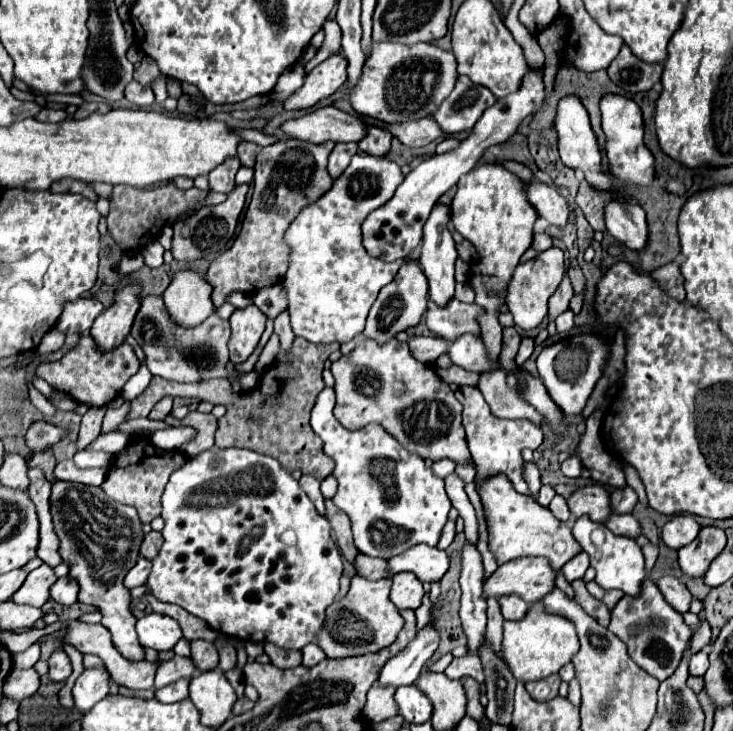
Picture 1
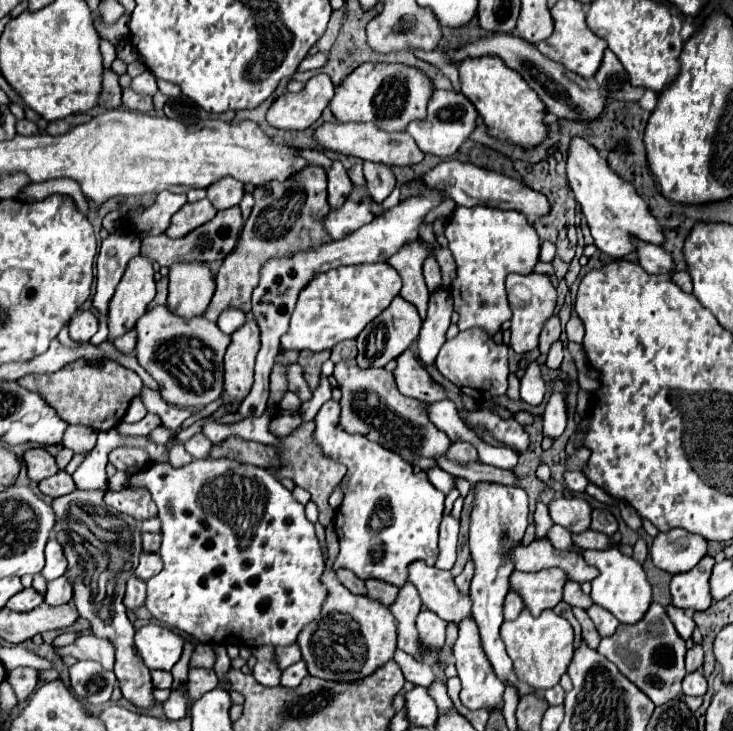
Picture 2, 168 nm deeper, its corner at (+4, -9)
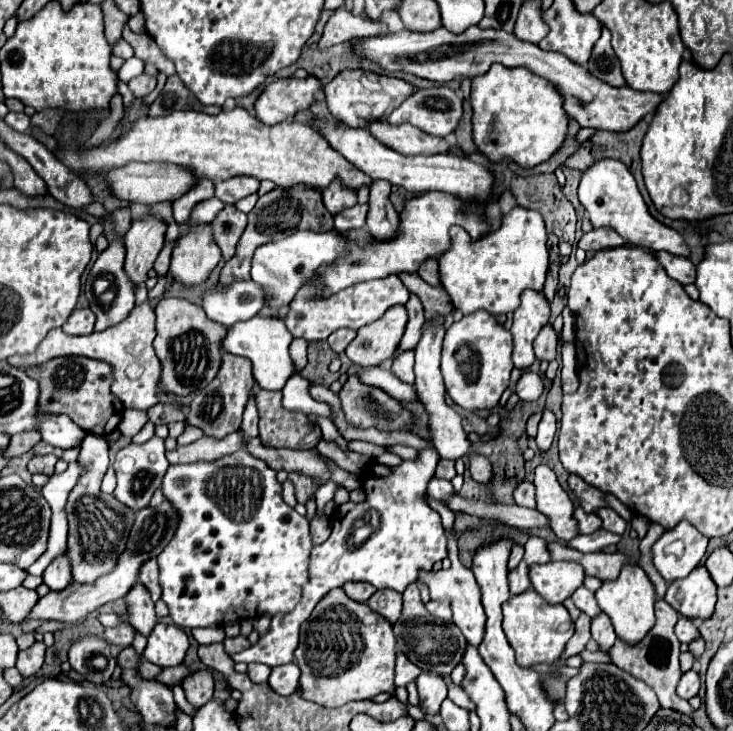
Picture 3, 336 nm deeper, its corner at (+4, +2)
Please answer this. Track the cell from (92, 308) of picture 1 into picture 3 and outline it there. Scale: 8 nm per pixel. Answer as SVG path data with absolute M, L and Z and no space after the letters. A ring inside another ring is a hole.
M74 309L68 321L62 325L68 335L88 335L94 331L94 313L90 309Z

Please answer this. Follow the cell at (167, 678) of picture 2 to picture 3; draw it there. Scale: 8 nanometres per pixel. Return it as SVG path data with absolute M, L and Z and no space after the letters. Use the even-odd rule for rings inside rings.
M142 661L142 665L138 665L138 675L140 677L146 677L146 679L154 679L158 673L160 673L162 669L160 667L156 667L154 663L150 663L150 661Z

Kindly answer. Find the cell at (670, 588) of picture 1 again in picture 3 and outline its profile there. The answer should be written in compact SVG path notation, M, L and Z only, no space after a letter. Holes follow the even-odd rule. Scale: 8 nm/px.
M680 617L676 623L676 637L680 643L692 643L694 639L700 637L700 633L698 633L694 621L686 621L684 617Z

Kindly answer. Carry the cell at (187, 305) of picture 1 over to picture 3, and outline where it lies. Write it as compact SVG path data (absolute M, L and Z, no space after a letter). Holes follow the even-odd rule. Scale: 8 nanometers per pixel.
M196 223L176 239L170 273L184 285L198 285L208 279L220 259L222 255L212 237L212 227L208 223Z

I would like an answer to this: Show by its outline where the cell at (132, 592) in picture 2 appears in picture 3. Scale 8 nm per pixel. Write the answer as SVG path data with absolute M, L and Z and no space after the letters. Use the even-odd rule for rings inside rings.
M134 585L134 589L130 589L130 593L126 595L126 605L130 609L130 623L134 625L134 629L148 637L158 623L158 617L150 593L146 593L146 587Z

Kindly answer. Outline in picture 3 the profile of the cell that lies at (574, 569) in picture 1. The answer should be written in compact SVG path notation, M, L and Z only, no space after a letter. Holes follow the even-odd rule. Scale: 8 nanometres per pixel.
M586 587L576 589L576 591L574 591L574 595L572 595L572 601L574 601L574 605L576 605L582 613L586 613L590 619L594 619L596 615L600 615L600 613L602 613L602 611L598 609L596 601L594 601L594 593L592 593L592 591L588 591Z

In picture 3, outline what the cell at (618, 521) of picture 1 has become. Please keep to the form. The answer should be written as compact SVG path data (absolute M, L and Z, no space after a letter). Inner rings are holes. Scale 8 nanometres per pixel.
M546 465L536 467L534 475L534 487L536 487L536 509L548 517L550 529L554 535L562 541L568 541L574 535L562 535L562 525L570 525L574 513L574 504L567 491L562 489L554 471Z

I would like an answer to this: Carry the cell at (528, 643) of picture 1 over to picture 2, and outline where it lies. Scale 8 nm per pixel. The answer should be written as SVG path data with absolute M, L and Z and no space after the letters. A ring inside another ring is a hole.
M522 610L522 614L512 620L512 622L504 622L502 628L500 628L500 636L506 644L506 652L514 664L514 674L520 682L532 686L534 690L548 690L552 688L554 684L560 682L560 676L566 672L568 664L570 664L570 656L574 652L574 630L570 626L570 622L558 614L554 614L552 610L546 610L542 612L538 618L534 618L530 612Z

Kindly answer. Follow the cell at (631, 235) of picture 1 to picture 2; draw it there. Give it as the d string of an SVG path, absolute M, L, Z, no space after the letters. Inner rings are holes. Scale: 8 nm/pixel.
M640 238L634 240L636 242L636 256L638 256L638 262L640 266L648 272L648 274L668 274L672 272L674 264L672 264L672 258L656 244L650 244L650 242L644 242Z

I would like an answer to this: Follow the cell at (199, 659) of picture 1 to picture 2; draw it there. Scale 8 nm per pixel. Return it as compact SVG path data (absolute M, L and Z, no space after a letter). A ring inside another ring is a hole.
M190 668L188 672L188 692L192 700L198 700L198 696L202 696L204 692L208 692L210 688L218 686L218 678L214 674L214 670L206 670L206 668Z

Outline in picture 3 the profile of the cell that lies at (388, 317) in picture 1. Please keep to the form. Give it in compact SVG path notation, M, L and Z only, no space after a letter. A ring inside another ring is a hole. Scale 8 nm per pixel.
M396 305L394 309L388 309L378 321L364 325L356 339L348 345L346 355L360 367L380 365L398 349L402 329L406 329L406 309Z

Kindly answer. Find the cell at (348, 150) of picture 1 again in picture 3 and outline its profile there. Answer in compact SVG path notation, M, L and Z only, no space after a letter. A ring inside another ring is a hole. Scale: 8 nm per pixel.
M330 185L322 191L324 197L324 205L332 215L338 215L340 211L354 207L356 205L356 193L350 193L346 189L342 189L342 185Z

